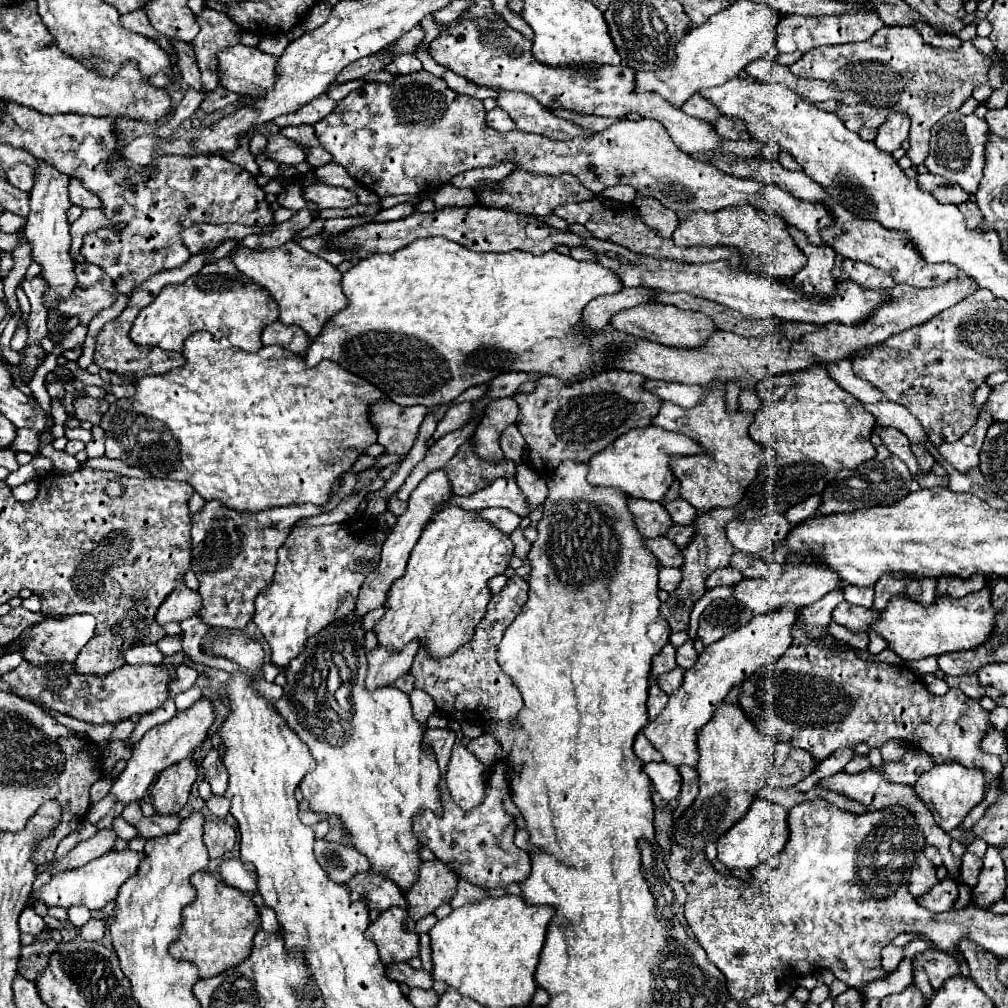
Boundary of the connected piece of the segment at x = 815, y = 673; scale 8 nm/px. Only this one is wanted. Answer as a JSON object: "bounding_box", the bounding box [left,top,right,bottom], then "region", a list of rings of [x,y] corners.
{"bounding_box":[739,614,1003,776],"region":[[[799,614],[793,628],[795,642],[785,650],[785,654],[777,662],[759,668],[741,684],[739,706],[761,732],[775,740],[783,740],[785,744],[809,750],[819,760],[825,760],[837,748],[855,748],[861,742],[881,748],[887,740],[897,738],[925,750],[935,760],[935,764],[951,760],[967,768],[981,768],[985,772],[991,772],[993,776],[999,776],[1003,772],[1003,764],[997,756],[979,752],[979,740],[989,730],[989,712],[983,710],[977,700],[965,696],[957,688],[951,688],[945,696],[935,696],[907,666],[863,660],[855,654],[853,648],[835,652],[835,640],[827,630],[823,630],[821,638],[807,638],[807,630]]]}

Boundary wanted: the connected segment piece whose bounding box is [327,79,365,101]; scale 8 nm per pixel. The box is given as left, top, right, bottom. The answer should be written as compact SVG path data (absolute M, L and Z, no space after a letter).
M361 79L351 80L341 84L337 84L337 82L333 81L328 86L327 94L331 99L339 101L344 99L353 90L359 89L364 84L365 81Z

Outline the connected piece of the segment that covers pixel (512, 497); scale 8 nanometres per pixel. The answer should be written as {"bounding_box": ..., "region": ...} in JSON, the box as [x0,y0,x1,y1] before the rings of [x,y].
{"bounding_box":[447,478,531,518],"region":[[[497,478],[487,488],[471,494],[467,498],[465,496],[453,496],[447,504],[457,504],[465,510],[483,510],[483,508],[499,506],[499,508],[507,508],[507,510],[515,512],[521,518],[531,514],[527,498],[521,492],[521,488],[517,486],[515,478]]]}

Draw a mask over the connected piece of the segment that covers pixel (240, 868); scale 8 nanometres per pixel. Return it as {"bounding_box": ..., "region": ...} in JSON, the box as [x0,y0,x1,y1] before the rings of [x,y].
{"bounding_box":[219,860,257,892],"region":[[[227,860],[219,866],[219,874],[225,880],[225,884],[241,892],[257,892],[257,874],[251,864],[243,864],[239,860]]]}

